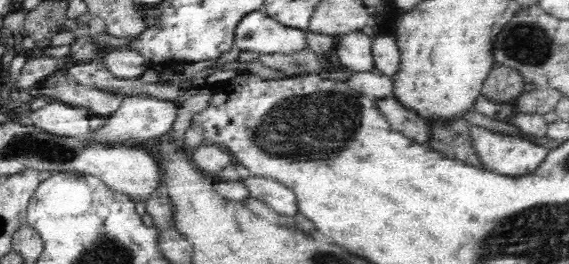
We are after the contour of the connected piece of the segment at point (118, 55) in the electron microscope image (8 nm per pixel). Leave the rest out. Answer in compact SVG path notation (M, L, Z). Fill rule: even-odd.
M114 47L102 58L105 68L112 76L120 79L136 79L150 67L139 51Z

